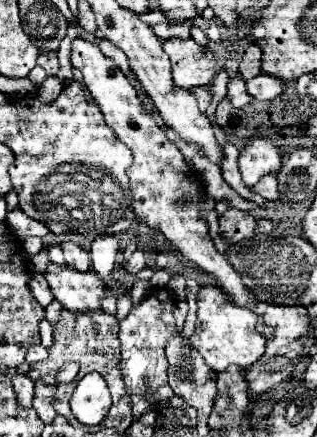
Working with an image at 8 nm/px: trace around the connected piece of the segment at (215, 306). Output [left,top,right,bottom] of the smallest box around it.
[189,285,265,371]

